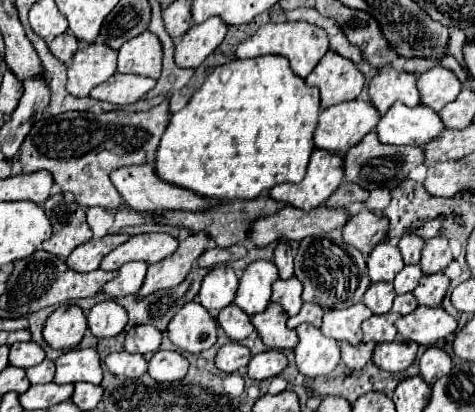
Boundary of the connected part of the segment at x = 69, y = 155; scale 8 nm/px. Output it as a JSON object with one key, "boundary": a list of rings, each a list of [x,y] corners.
{"boundary":[[[163,100],[159,106],[147,112],[103,112],[99,116],[85,112],[65,112],[39,120],[27,134],[19,162],[23,172],[47,170],[53,176],[53,182],[59,190],[71,192],[79,206],[101,206],[105,210],[117,210],[123,204],[123,198],[111,186],[109,174],[121,166],[153,162],[159,140],[169,122],[169,102]]]}

